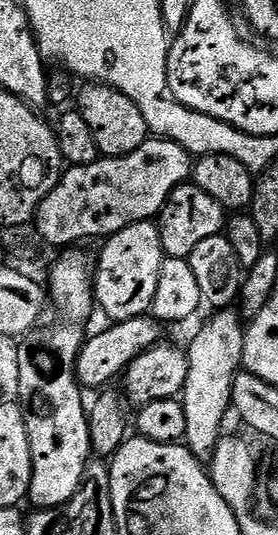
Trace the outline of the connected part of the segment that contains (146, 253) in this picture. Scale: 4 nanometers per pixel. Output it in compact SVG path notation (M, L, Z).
M155 220L133 222L125 230L106 237L103 249L93 268L95 302L98 311L108 316L108 321L132 320L150 313L153 294L157 294L157 281L161 279L161 266L165 259L161 230Z

